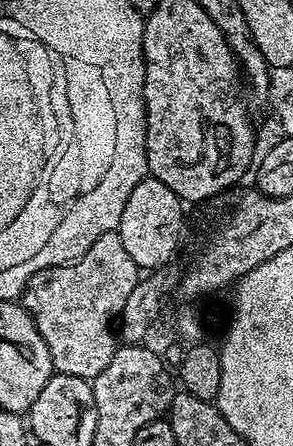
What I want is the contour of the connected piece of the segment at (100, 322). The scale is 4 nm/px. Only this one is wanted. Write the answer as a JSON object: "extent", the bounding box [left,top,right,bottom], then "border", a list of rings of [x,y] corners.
{"extent":[19,231,139,381],"border":[[[117,231],[103,233],[103,237],[99,237],[99,241],[95,241],[95,245],[91,245],[91,249],[87,249],[87,253],[83,253],[83,257],[73,263],[36,271],[29,278],[19,302],[35,321],[51,353],[56,374],[92,381],[99,373],[103,373],[103,369],[107,369],[107,365],[111,365],[111,357],[119,346],[114,324],[120,320],[123,305],[127,305],[127,297],[131,297],[138,278],[139,268],[124,249]]]}

